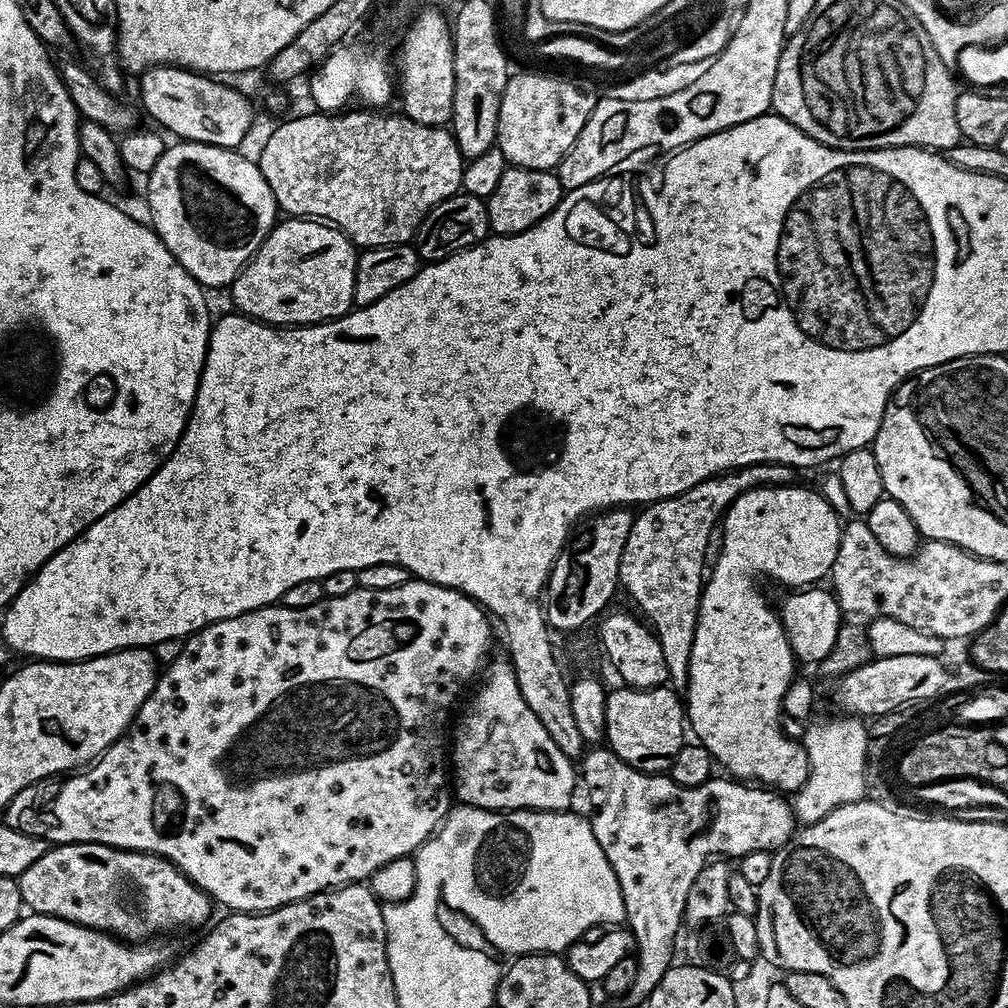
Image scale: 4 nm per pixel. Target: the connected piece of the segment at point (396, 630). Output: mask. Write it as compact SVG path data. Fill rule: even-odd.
M409 578L402 586L394 586L390 590L370 590L358 586L350 594L330 596L319 600L314 606L306 606L305 608L269 606L234 618L226 618L222 622L207 624L202 631L194 632L184 640L182 654L178 654L178 658L174 658L174 662L167 665L159 673L154 690L146 698L146 702L140 707L136 717L132 719L131 726L120 739L113 742L91 766L69 775L65 779L69 780L57 790L52 805L45 812L40 809L38 801L32 800L32 794L34 794L32 788L18 790L18 794L8 803L8 807L3 809L3 823L9 824L11 828L22 834L39 836L41 840L52 846L58 844L105 844L111 848L124 848L128 852L149 852L155 856L161 856L174 866L181 868L217 905L225 904L232 912L269 912L275 908L304 900L307 896L341 888L344 884L359 884L367 881L384 864L411 857L416 849L426 843L428 837L440 827L444 817L450 811L450 804L444 801L444 764L446 768L444 727L448 724L448 711L451 710L452 703L459 698L464 684L470 683L472 679L475 681L481 675L482 669L489 659L488 647L492 644L492 628L488 625L488 620L490 621L489 613L481 608L476 601L464 595L460 589L432 584L429 580Z

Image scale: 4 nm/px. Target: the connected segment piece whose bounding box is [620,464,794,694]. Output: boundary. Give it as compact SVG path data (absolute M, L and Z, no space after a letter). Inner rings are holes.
M751 464L741 468L731 468L728 472L719 473L713 479L698 482L698 486L682 494L665 500L655 500L635 513L630 526L630 538L626 538L626 546L622 546L620 588L628 591L629 598L640 607L639 615L656 633L658 642L662 646L662 654L666 657L668 684L673 692L684 694L688 691L690 650L694 646L694 630L700 617L700 593L706 583L704 555L708 552L708 539L712 536L712 527L715 524L717 527L718 521L728 511L729 506L751 488L788 486L793 483L792 476L794 470L788 464Z

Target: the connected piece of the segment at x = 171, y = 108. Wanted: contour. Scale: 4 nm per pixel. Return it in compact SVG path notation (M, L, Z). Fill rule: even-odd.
M157 66L147 69L139 80L145 110L161 124L161 129L169 128L181 141L236 150L252 128L251 102L238 89L219 84L216 81L219 79L211 75L175 66Z

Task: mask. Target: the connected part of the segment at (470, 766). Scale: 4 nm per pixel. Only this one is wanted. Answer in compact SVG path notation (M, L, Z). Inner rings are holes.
M507 659L494 660L487 665L479 681L480 689L468 713L461 718L456 728L456 737L450 740L450 764L456 767L456 796L460 799L457 801L464 806L488 808L492 812L514 808L534 808L537 812L563 812L571 809L576 788L578 792L578 772L572 769L573 761L562 754L558 746L554 746L554 738L550 738L546 726L542 726L534 710L526 706L522 690L518 690L511 663Z

